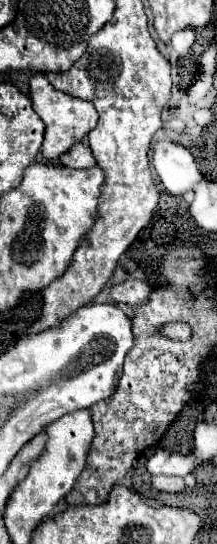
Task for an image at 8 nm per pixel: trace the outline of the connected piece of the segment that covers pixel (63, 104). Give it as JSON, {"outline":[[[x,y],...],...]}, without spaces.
{"outline":[[[33,74],[29,84],[33,108],[45,122],[45,140],[41,146],[41,154],[47,160],[59,160],[65,152],[69,152],[69,148],[73,148],[73,144],[81,142],[89,134],[89,130],[93,130],[93,126],[97,126],[97,110],[89,100],[73,98],[61,90],[55,90],[43,74]]]}

